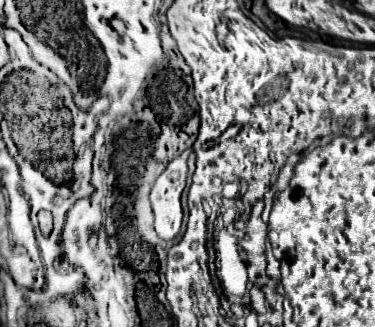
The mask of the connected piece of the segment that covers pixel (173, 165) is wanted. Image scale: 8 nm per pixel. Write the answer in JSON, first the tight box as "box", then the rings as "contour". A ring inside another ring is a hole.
{"box":[151,151,189,241],"contour":[[[189,151],[175,157],[151,189],[151,207],[154,215],[154,228],[157,235],[171,241],[180,232],[183,209],[181,195],[186,186]]]}

